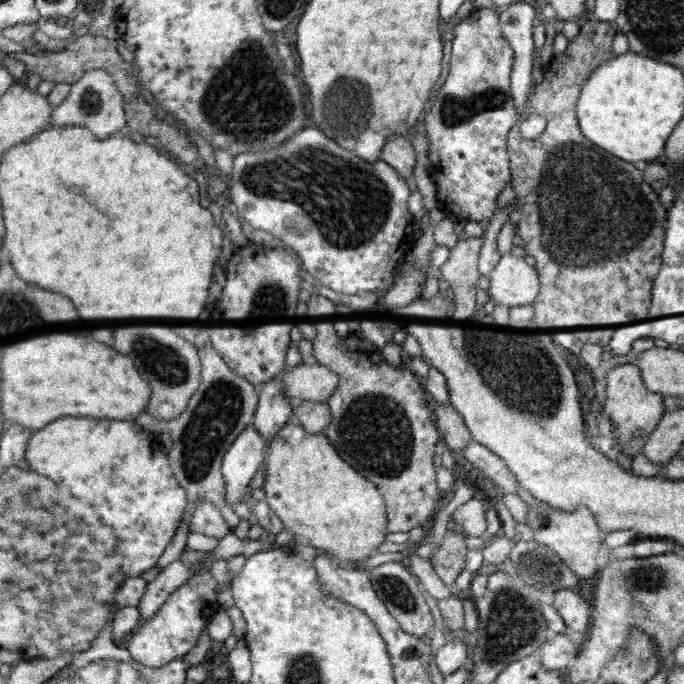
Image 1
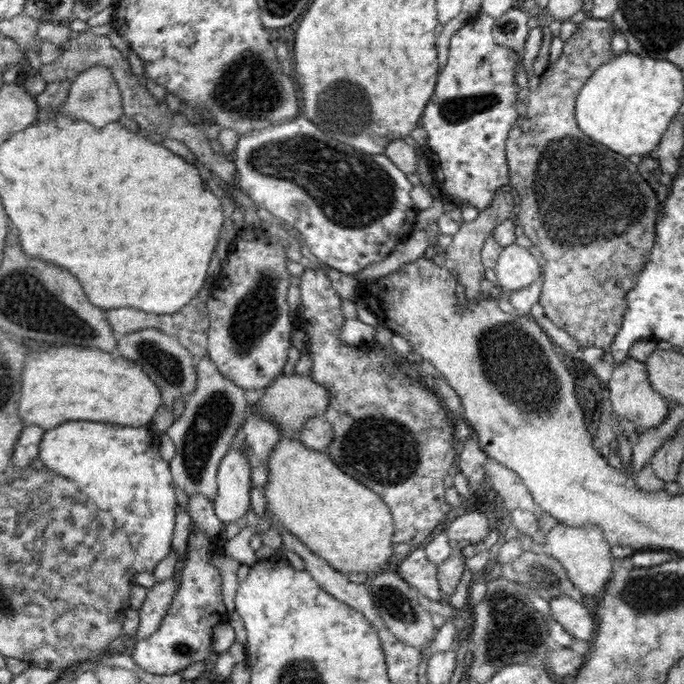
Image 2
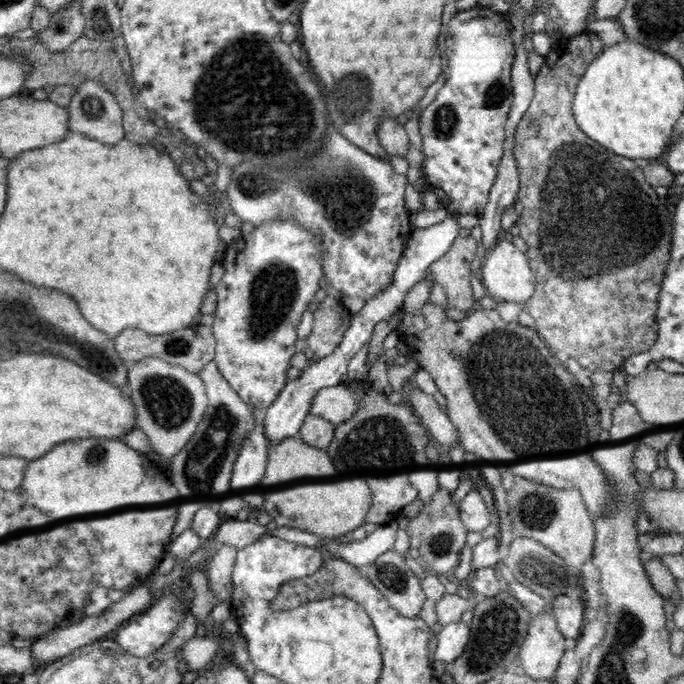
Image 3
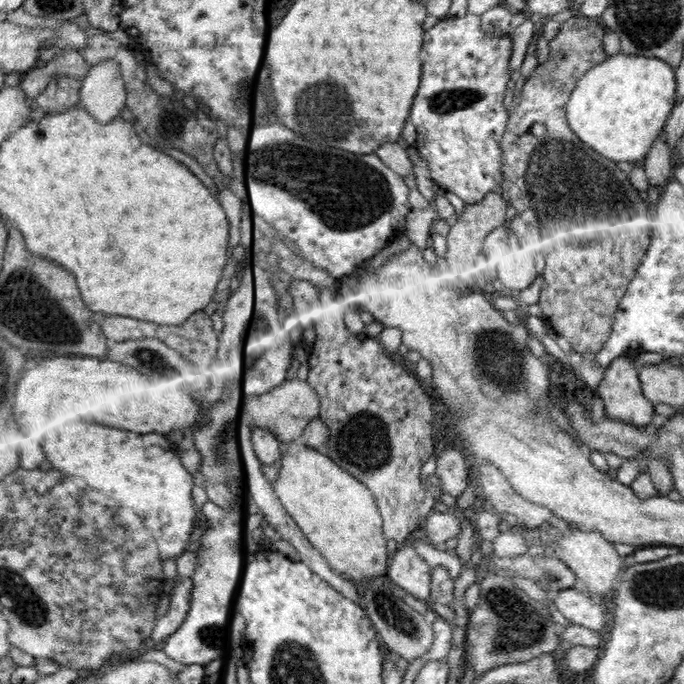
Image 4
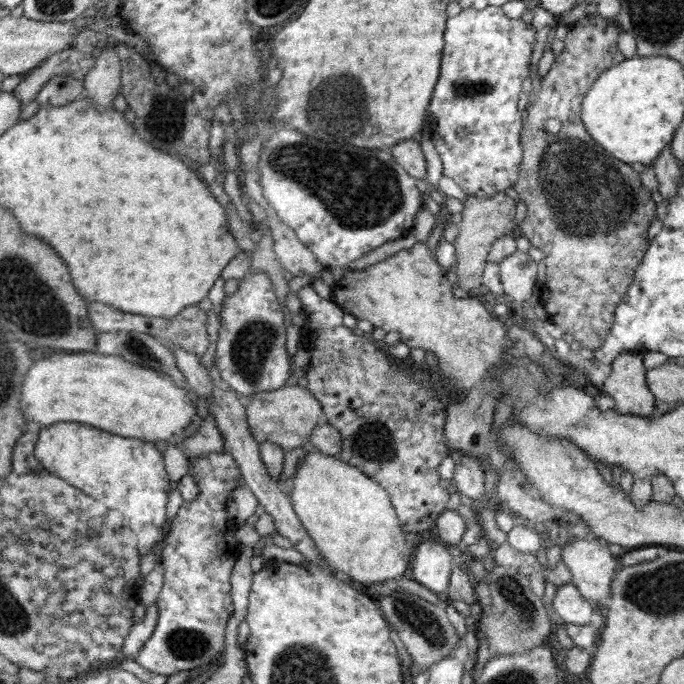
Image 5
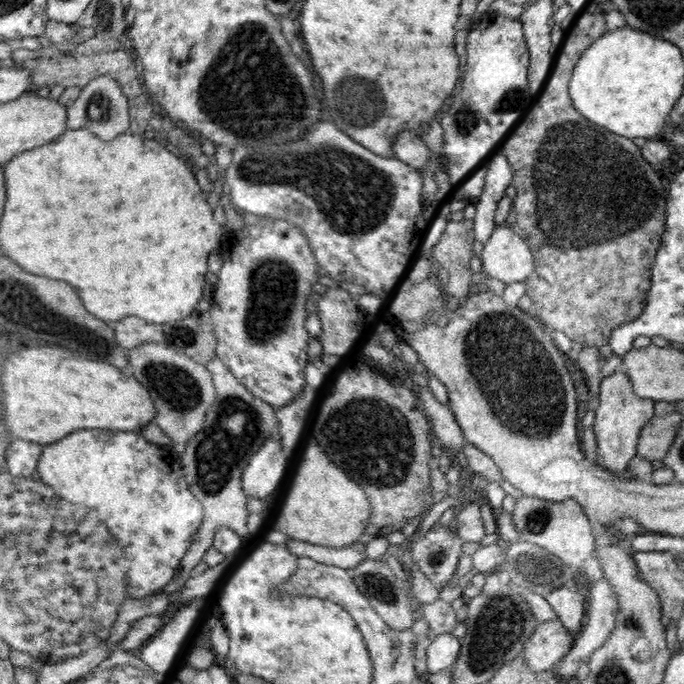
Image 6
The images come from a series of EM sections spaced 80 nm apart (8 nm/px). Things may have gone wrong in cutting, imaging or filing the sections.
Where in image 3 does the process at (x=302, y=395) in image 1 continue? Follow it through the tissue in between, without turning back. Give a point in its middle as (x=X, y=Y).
(x=337, y=404)

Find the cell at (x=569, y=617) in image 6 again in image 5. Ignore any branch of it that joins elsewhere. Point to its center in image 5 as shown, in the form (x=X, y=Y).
(x=570, y=605)

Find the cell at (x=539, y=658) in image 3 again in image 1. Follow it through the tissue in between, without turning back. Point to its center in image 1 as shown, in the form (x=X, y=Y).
(x=558, y=652)

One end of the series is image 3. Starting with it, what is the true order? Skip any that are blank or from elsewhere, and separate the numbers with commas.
3, 6, 1, 2, 4, 5

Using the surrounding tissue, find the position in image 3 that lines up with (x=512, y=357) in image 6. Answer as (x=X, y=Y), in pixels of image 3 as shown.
(x=515, y=373)

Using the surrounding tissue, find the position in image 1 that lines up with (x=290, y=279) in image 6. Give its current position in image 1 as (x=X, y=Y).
(x=287, y=291)

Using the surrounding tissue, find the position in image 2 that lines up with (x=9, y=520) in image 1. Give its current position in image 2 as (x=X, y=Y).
(x=16, y=522)

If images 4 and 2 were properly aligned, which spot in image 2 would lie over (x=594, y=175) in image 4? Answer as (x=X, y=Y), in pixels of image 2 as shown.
(x=604, y=170)

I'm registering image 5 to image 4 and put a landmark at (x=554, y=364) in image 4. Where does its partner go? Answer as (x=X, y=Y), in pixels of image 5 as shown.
(x=560, y=366)

